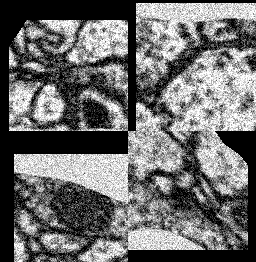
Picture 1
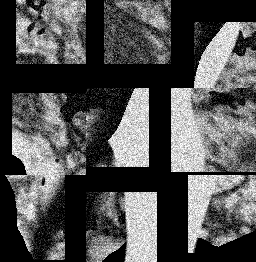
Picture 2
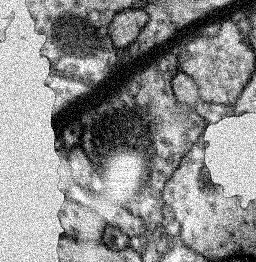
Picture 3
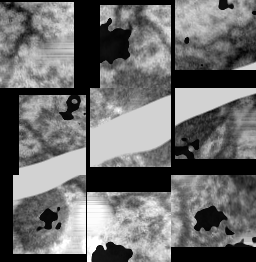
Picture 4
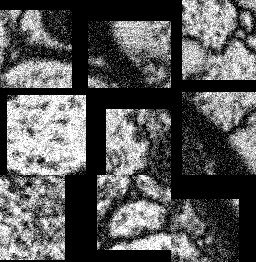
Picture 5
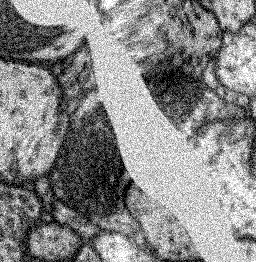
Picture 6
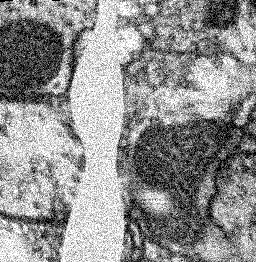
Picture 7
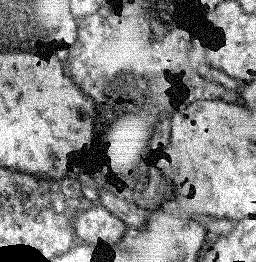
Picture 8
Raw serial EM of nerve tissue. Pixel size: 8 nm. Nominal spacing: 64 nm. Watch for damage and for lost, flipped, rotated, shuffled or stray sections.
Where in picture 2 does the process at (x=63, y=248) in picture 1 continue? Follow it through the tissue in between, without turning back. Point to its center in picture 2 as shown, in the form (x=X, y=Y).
(x=147, y=11)

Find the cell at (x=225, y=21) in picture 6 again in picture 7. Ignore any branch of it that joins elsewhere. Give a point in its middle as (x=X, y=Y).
(x=224, y=19)

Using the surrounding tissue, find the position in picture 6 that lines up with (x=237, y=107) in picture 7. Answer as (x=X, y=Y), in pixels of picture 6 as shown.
(x=209, y=62)

